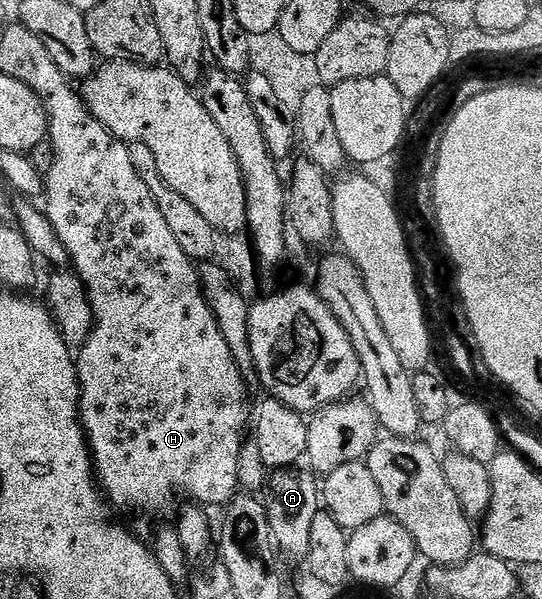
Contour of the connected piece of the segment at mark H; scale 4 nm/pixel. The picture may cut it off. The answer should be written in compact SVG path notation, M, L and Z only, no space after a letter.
M71 82L56 87L43 96L48 114L48 136L54 149L54 169L46 176L46 214L50 225L58 233L62 245L67 249L75 274L79 275L92 306L92 336L84 342L75 356L76 375L80 378L80 421L92 453L96 478L111 506L125 507L128 511L141 511L144 515L164 515L172 506L175 508L176 495L188 495L189 500L201 505L221 503L227 505L241 490L238 475L238 459L244 445L246 432L250 427L250 407L248 411L248 387L244 384L246 375L235 363L234 354L222 335L219 323L204 298L202 280L197 264L178 245L178 237L168 224L166 211L156 204L146 180L140 176L136 163L132 160L129 144L109 133L108 128L96 118L91 107L71 87Z

